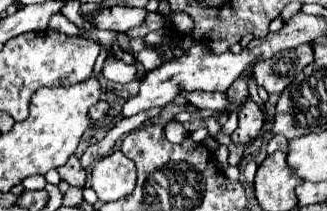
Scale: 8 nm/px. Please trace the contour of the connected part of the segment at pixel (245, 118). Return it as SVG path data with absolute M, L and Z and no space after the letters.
M249 99L245 101L241 113L239 113L239 127L235 129L235 133L231 135L231 141L237 145L245 145L251 143L259 131L263 127L263 113L261 109Z

